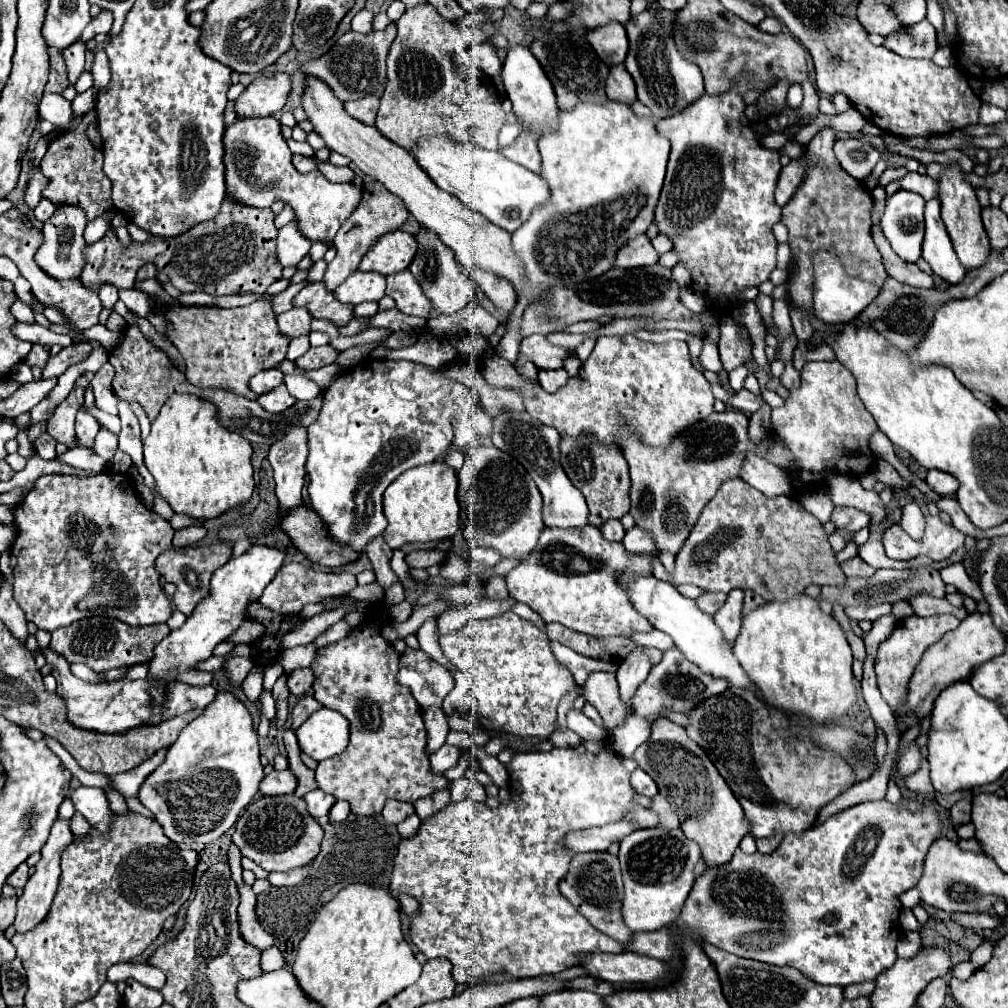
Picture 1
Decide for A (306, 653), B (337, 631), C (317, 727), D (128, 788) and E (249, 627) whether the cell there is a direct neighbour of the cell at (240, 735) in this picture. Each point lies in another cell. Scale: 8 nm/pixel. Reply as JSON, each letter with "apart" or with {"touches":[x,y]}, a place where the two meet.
{"A":"apart","B":"apart","C":"apart","D":{"touches":[152,771]},"E":"apart"}

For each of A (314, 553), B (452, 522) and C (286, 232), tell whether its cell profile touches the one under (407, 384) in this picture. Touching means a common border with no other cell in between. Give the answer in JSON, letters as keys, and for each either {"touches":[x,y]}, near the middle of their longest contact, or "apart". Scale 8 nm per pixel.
{"A":{"touches":[328,535]},"B":{"touches":[392,482]},"C":"apart"}

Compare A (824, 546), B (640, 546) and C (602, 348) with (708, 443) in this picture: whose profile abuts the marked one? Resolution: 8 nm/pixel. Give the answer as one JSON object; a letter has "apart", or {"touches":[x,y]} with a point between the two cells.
{"A":{"touches":[703,509]},"B":{"touches":[651,534]},"C":{"touches":[657,445]}}

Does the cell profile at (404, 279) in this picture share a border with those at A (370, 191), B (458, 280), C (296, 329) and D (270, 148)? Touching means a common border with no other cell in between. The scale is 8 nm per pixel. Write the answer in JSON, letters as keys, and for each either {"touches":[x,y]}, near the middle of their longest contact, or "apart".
{"A":"apart","B":{"touches":[421,288]},"C":"apart","D":"apart"}

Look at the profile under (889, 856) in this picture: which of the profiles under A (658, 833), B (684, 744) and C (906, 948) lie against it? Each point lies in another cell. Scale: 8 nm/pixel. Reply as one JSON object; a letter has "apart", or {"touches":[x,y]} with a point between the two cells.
{"A":{"touches":[686,898]},"B":{"touches":[726,862]},"C":{"touches":[896,945]}}

